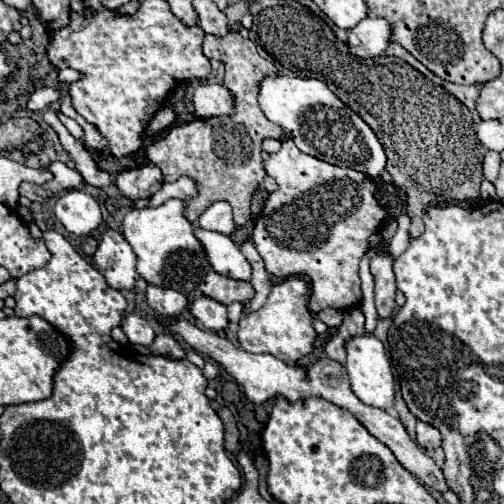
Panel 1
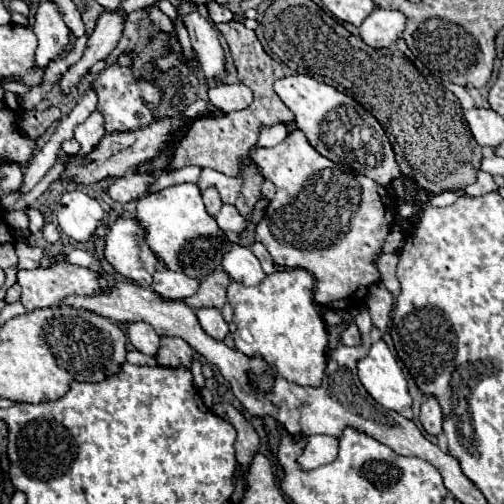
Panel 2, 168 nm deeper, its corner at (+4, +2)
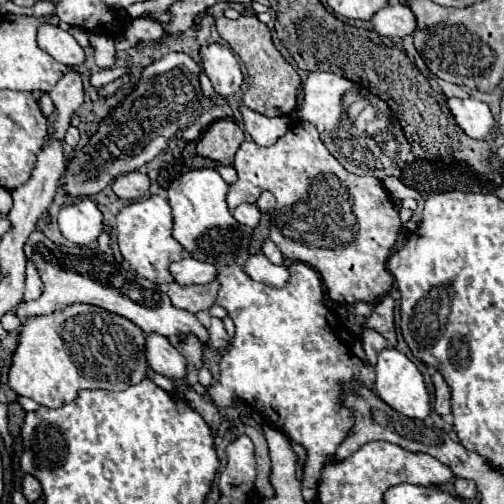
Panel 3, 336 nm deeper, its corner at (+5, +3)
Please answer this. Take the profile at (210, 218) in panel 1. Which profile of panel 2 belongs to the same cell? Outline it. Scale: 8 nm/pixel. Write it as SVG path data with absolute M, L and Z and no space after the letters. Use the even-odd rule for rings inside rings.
M223 205L221 211L215 215L215 221L219 223L219 229L223 229L223 231L235 231L235 233L243 231L245 223L247 223L233 205Z

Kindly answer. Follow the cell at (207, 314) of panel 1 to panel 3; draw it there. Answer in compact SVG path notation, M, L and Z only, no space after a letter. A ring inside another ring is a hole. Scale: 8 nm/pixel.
M212 318L212 320L210 320L208 334L210 334L210 346L212 346L214 350L218 350L218 352L224 350L224 348L228 346L228 342L230 342L230 338L228 338L228 334L226 334L224 324L222 324L220 318Z

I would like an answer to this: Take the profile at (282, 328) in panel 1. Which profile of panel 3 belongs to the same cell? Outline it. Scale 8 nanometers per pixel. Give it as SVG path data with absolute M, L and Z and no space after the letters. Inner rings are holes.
M232 264L220 270L218 274L220 290L216 304L222 306L236 324L236 334L228 348L228 354L220 360L220 378L216 388L208 388L208 396L216 406L230 406L236 400L248 402L254 410L266 418L268 424L288 434L294 444L302 444L308 452L308 462L304 468L302 492L306 500L312 500L316 494L316 482L320 476L322 462L328 454L334 454L338 444L350 434L354 426L352 410L340 402L342 386L358 380L366 388L374 388L374 366L366 360L360 338L346 334L338 318L328 310L324 302L324 286L320 274L304 264L290 264L290 282L284 288L272 288L262 282L254 282L240 264Z

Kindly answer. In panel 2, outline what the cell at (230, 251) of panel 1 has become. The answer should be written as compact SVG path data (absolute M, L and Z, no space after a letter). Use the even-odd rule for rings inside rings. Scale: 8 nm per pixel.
M231 245L231 251L223 255L221 265L227 271L227 275L231 275L233 281L239 281L243 285L259 285L265 279L265 273L257 257L241 245Z

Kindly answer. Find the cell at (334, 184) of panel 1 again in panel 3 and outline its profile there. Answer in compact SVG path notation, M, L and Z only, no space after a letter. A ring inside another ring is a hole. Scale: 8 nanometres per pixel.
M300 120L276 144L266 148L246 140L235 155L234 167L238 170L238 180L229 184L228 208L234 210L238 204L256 203L264 190L272 192L276 198L276 212L272 212L270 238L286 258L310 264L314 270L318 270L332 300L348 304L374 302L392 288L394 278L388 272L386 262L400 232L400 218L392 198L378 178L348 172L326 150L318 128L312 122Z

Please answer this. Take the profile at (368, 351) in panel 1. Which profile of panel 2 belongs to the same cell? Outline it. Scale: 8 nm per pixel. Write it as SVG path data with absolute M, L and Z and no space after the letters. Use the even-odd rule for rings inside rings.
M383 341L371 345L369 353L359 359L357 375L367 393L383 407L401 411L411 405L407 379L397 365L397 359Z

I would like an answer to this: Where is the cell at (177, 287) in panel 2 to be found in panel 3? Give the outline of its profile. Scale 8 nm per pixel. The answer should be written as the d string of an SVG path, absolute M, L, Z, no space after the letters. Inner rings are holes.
M190 256L174 262L170 266L170 272L172 272L174 280L182 286L206 284L206 282L214 282L218 278L218 270L214 264L198 262L196 258L190 258Z

